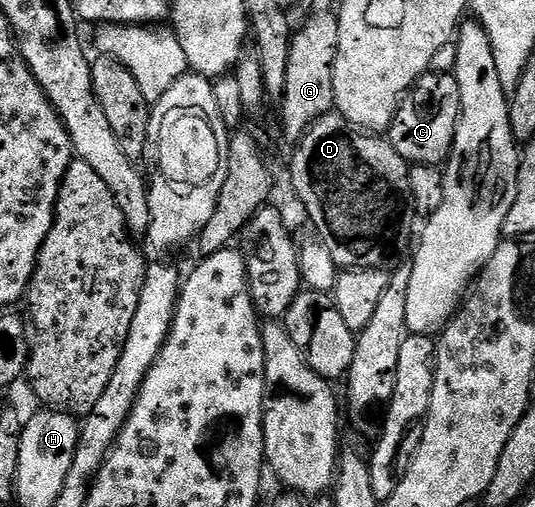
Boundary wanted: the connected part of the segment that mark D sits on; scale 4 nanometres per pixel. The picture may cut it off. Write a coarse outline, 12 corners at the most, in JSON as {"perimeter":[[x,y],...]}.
{"perimeter":[[331,111],[288,162],[339,270],[411,252],[411,162]]}

